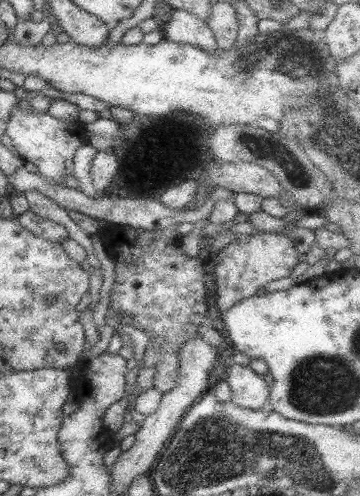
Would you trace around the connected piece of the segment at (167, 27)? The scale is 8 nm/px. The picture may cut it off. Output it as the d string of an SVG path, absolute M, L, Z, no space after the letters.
M171 9L166 24L161 28L163 40L200 47L205 52L217 52L212 31L195 14Z

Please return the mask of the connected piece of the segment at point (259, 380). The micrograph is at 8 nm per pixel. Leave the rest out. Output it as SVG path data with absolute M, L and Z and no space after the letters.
M231 364L226 371L225 381L231 391L228 403L237 404L238 408L249 408L249 411L265 408L269 389L263 376L255 374L248 366Z

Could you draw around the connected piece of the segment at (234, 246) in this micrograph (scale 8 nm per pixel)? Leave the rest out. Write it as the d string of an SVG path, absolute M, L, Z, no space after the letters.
M283 231L237 235L216 253L213 282L218 310L221 313L229 310L239 300L255 295L255 292L267 282L289 276L298 263L298 255L293 242Z

